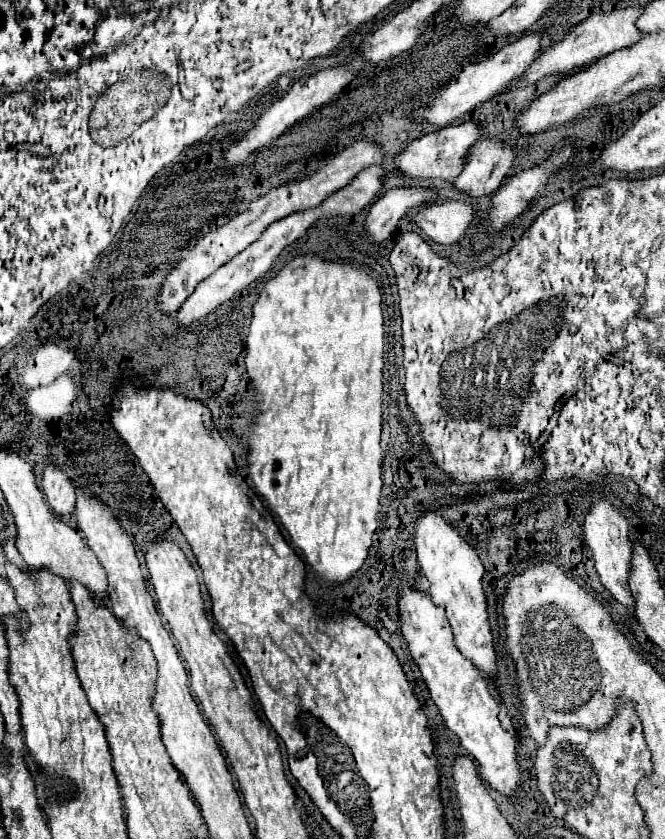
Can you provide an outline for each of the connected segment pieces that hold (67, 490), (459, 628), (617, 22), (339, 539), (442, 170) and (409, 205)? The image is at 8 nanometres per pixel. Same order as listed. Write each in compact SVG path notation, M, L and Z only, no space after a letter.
M46 465L42 473L42 489L48 505L60 513L68 515L74 511L74 489L64 471L58 471L58 465Z
M426 509L416 517L414 547L416 547L420 571L430 583L428 593L436 605L444 607L454 633L456 647L464 655L468 655L468 659L488 679L492 679L496 671L496 653L494 653L492 631L486 613L486 595L482 589L484 567L478 553L468 545L468 541L454 527L450 527L450 523L436 509Z
M624 7L624 9L614 9L608 13L590 15L582 23L578 23L562 41L544 47L544 51L540 51L536 63L532 63L532 67L524 73L522 79L526 83L536 83L538 79L542 79L546 75L566 73L574 67L588 67L596 59L600 59L612 51L632 47L634 43L638 43L642 39L642 31L636 27L636 21L642 13L644 13L642 7Z
M306 253L306 255L298 255L294 257L290 263L286 263L278 275L274 275L262 289L260 297L254 303L254 313L252 313L252 323L250 323L250 331L248 331L248 349L246 349L246 369L248 375L254 383L256 389L256 397L258 397L258 411L260 415L256 417L256 427L250 433L250 453L248 453L248 463L250 463L250 477L256 485L256 493L260 497L264 497L264 501L268 503L268 507L272 507L272 511L280 517L282 525L286 527L286 531L290 533L292 543L302 551L302 555L306 557L306 561L312 565L312 573L317 579L324 579L328 583L344 583L348 581L362 565L364 559L368 555L368 547L372 543L372 533L376 529L376 513L378 513L378 501L380 501L380 489L382 489L382 447L380 447L380 431L382 431L382 389L384 389L384 381L382 381L382 369L384 369L384 317L382 317L382 295L378 289L378 283L364 273L364 269L352 265L352 263L342 263L342 261L326 261L322 257L318 257L316 253Z
M466 121L458 125L448 125L442 127L434 133L428 133L416 141L412 141L398 157L396 157L396 167L408 175L408 177L442 177L446 181L456 179L462 169L466 167L468 155L472 145L482 137L484 129L476 121Z
M404 187L384 193L372 207L366 217L366 231L372 241L384 241L396 231L400 219L408 217L410 211L416 211L424 205L436 203L438 191L434 187Z

